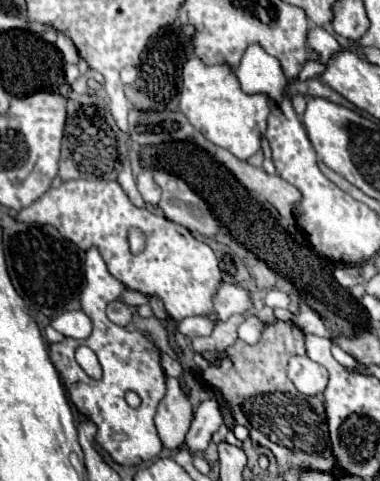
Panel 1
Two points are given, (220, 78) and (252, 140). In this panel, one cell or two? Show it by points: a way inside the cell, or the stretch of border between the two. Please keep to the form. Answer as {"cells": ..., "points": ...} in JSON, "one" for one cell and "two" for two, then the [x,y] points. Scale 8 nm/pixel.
{"cells":"one","points":[[223,88],[236,103],[248,140]]}

